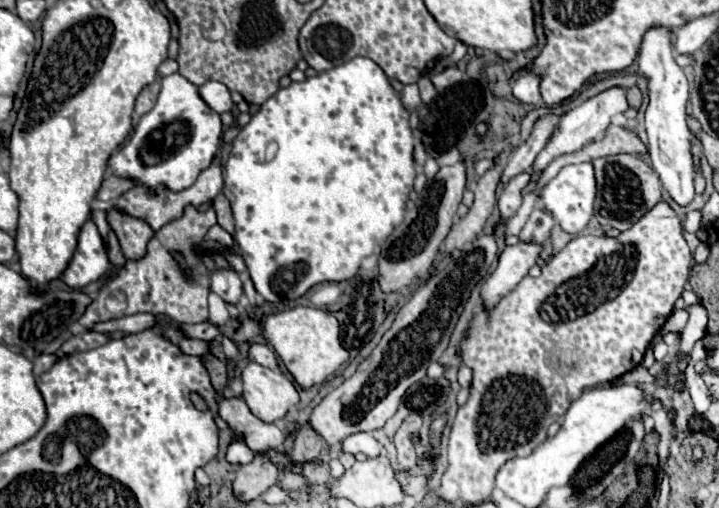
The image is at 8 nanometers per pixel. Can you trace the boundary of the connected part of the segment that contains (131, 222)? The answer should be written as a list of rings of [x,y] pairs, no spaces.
[[[115,208],[109,210],[107,220],[119,238],[125,258],[141,260],[147,254],[147,242],[153,238],[153,230],[143,220],[125,216]]]

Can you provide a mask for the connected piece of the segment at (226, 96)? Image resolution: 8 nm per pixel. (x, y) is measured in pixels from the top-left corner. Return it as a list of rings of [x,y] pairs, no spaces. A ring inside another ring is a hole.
[[[205,82],[203,86],[199,86],[199,96],[203,98],[203,102],[215,110],[217,114],[229,112],[233,108],[233,100],[229,90],[225,88],[225,84],[221,82]]]

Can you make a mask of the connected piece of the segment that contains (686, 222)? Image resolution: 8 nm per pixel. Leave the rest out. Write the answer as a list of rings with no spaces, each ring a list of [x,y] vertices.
[[[689,210],[685,214],[685,218],[681,220],[681,228],[685,232],[697,232],[699,230],[699,220],[701,220],[701,212],[699,210]]]

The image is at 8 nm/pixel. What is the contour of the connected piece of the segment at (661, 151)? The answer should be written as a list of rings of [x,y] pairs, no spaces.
[[[651,28],[639,48],[639,72],[647,78],[649,104],[645,110],[645,130],[649,136],[649,156],[651,168],[661,180],[665,192],[679,204],[689,206],[695,198],[693,192],[693,160],[689,152],[689,128],[687,128],[687,98],[689,84],[683,70],[673,58],[673,48],[669,42],[667,28]]]

